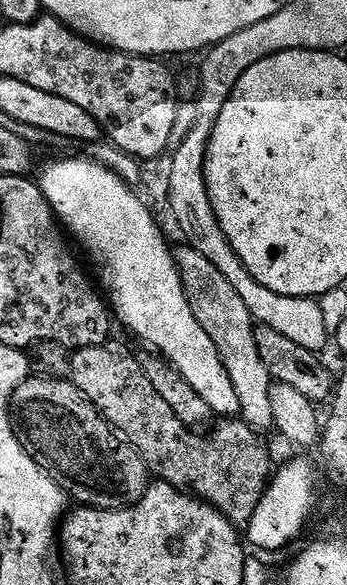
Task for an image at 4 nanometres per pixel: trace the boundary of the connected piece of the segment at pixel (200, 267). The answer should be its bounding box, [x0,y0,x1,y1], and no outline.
[174,243,274,431]

